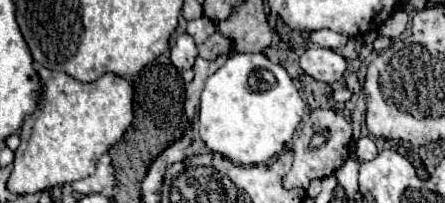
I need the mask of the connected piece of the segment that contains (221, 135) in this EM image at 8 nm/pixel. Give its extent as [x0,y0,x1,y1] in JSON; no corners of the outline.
[198,53,304,165]

